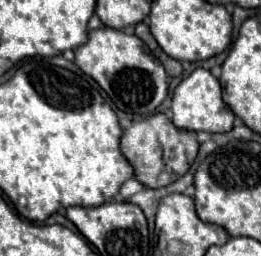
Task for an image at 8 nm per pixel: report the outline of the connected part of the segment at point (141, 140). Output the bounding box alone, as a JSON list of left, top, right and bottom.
[121,112,199,188]

